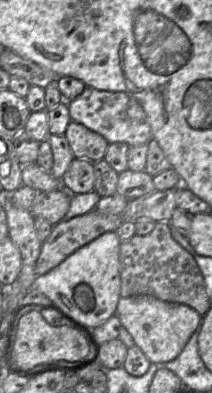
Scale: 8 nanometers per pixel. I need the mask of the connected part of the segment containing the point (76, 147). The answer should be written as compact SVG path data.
M72 120L64 136L75 158L86 159L92 163L103 159L109 145L103 136Z

